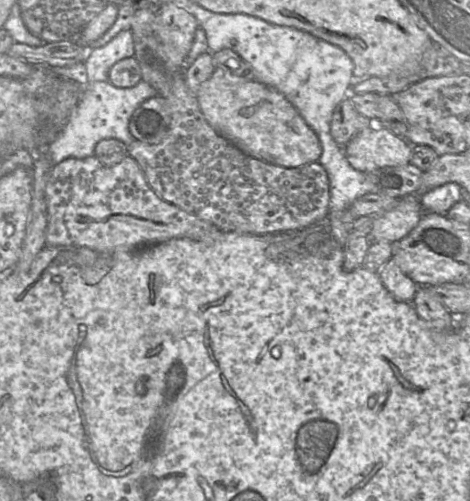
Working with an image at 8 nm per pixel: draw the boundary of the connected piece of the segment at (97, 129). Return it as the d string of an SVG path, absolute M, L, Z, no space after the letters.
M84 63L66 67L49 67L56 75L85 85L82 97L70 115L62 132L44 150L47 158L56 165L68 158L84 159L94 155L96 144L103 139L114 138L129 146L134 139L129 131L129 120L137 107L145 100L158 95L157 90L144 80L135 86L120 88L107 81L88 83Z

